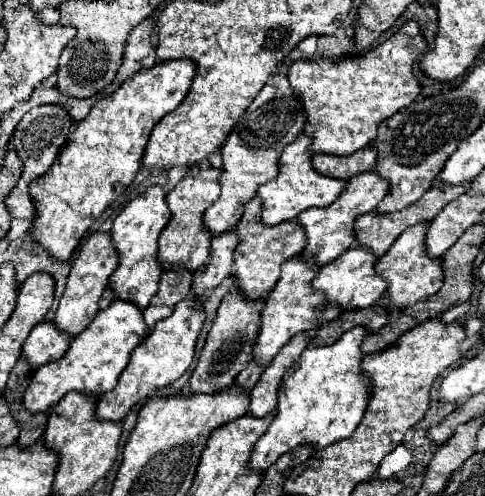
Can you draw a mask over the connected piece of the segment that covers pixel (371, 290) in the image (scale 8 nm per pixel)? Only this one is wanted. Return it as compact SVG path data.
M364 246L350 248L348 252L344 252L342 256L338 256L336 260L320 268L318 276L312 280L312 288L322 292L326 300L336 302L342 312L356 310L356 308L368 308L374 302L378 302L386 292L386 282L374 274L374 264L376 264L376 258L372 256L368 248Z

